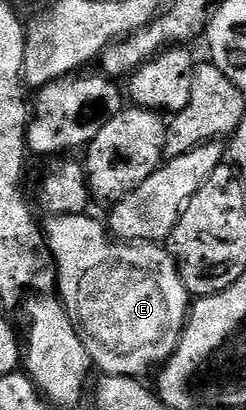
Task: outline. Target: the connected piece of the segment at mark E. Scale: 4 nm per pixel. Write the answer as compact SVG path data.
M92 215L83 216L49 216L46 224L43 224L43 240L47 245L48 255L51 257L57 269L57 292L65 311L69 313L73 323L77 325L80 335L87 341L89 358L102 373L111 376L135 376L144 377L144 372L152 373L158 366L164 365L165 361L171 359L181 341L181 335L185 332L185 325L191 311L191 297L181 277L181 271L177 268L177 261L173 259L168 251L165 252L160 243L157 242L122 242L114 238L108 227L97 220L92 220Z

